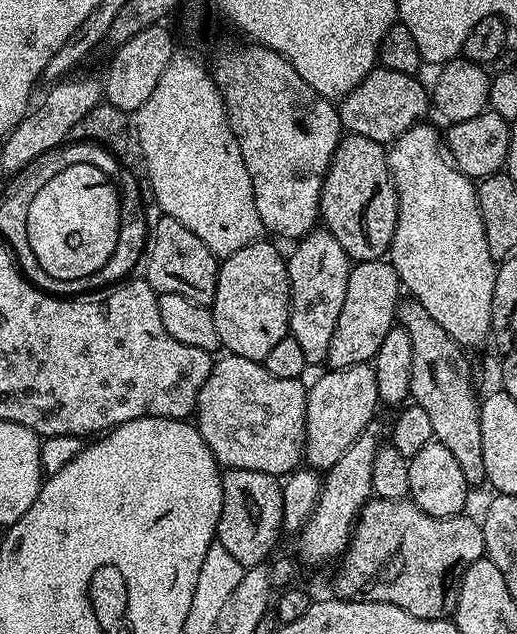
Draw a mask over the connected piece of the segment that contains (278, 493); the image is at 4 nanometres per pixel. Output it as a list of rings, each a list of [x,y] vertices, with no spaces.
[[[230,470],[221,475],[221,515],[217,525],[216,541],[243,567],[259,566],[277,546],[277,537],[283,534],[282,483],[262,470]]]

